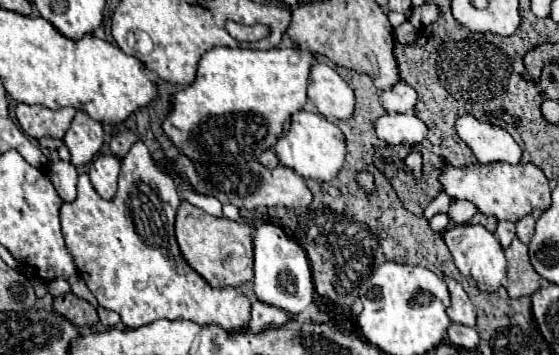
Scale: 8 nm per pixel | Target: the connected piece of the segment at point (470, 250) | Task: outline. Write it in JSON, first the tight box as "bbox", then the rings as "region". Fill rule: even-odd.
{"bbox":[441,223,507,291],"region":[[[449,223],[449,227],[443,229],[441,235],[443,235],[445,245],[453,253],[453,261],[455,261],[457,269],[469,283],[477,285],[481,291],[495,291],[503,285],[505,275],[507,275],[507,261],[505,261],[501,243],[497,241],[497,237],[491,231],[487,231],[483,225]],[[455,251],[457,251],[457,255],[455,255]]]}

